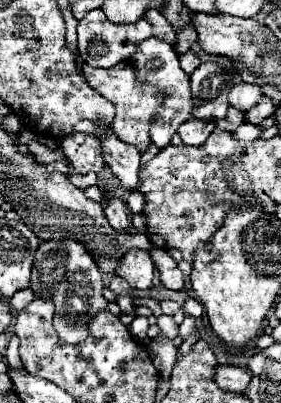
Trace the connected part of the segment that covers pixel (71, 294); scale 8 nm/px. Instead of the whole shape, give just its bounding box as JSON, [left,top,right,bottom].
[31,239,109,345]

